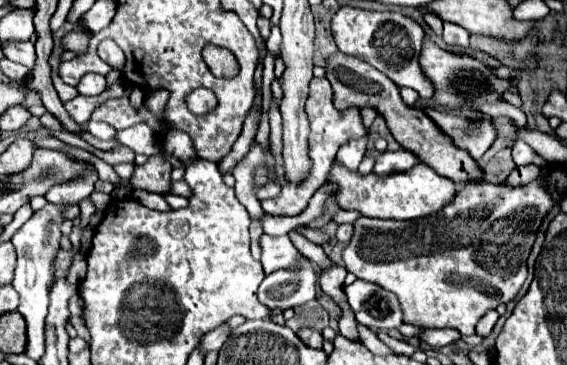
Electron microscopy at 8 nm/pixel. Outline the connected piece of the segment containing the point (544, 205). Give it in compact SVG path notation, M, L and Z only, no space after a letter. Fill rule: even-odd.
M541 175L523 187L505 187L501 183L463 185L453 203L439 211L439 215L431 215L431 219L357 219L355 235L343 251L345 269L359 279L379 283L387 291L399 295L405 323L427 329L453 327L461 331L461 335L473 335L477 321L487 313L487 309L495 309L501 297L503 303L511 301L521 289L527 279L527 257L535 241L535 231L551 207Z

